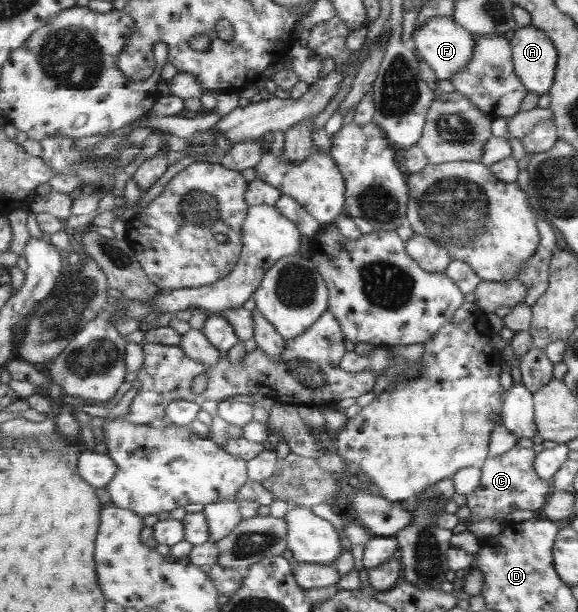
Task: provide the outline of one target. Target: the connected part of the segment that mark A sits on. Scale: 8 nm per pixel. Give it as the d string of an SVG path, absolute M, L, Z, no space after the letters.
M533 25L515 29L510 40L513 69L529 92L539 96L553 85L558 53L545 32Z

